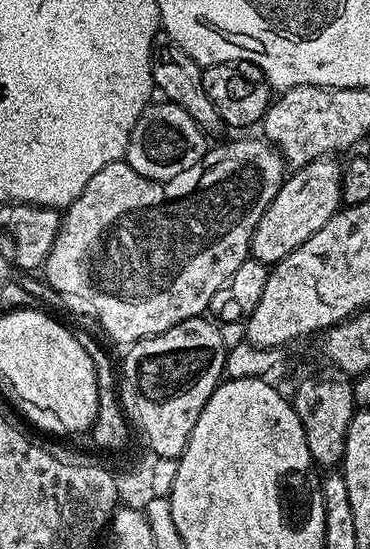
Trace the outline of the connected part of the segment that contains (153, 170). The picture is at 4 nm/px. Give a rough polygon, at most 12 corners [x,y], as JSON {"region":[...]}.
{"region":[[156,101],[130,133],[126,161],[176,181],[199,168],[206,132]]}

